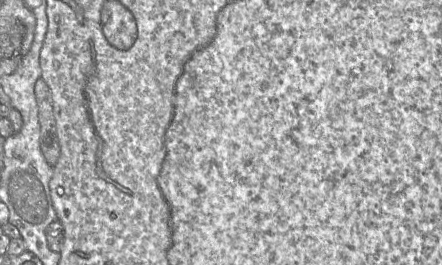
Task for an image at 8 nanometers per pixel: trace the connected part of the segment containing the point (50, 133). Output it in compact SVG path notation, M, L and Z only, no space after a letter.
M40 77L34 87L40 124L40 149L53 168L60 156L60 144L53 112L53 102L47 83Z

